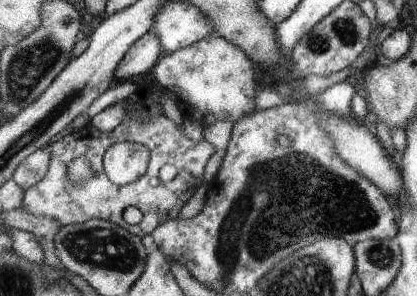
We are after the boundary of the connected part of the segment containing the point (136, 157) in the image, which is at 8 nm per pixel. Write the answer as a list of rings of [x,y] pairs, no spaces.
[[[129,141],[108,148],[104,158],[107,178],[116,185],[140,181],[149,170],[151,153],[148,147]]]

